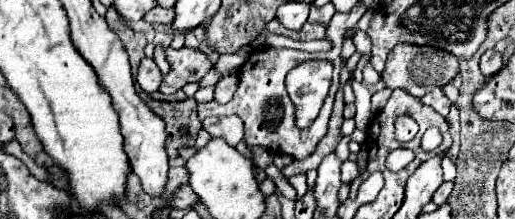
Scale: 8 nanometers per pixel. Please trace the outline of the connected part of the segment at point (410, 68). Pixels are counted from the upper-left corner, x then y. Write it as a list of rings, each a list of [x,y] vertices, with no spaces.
[[[395,45],[395,49],[387,57],[385,71],[381,79],[389,89],[405,89],[407,93],[413,93],[415,97],[423,97],[435,87],[447,85],[455,75],[459,73],[459,61],[451,53],[445,53],[441,49],[431,49],[429,45]]]

